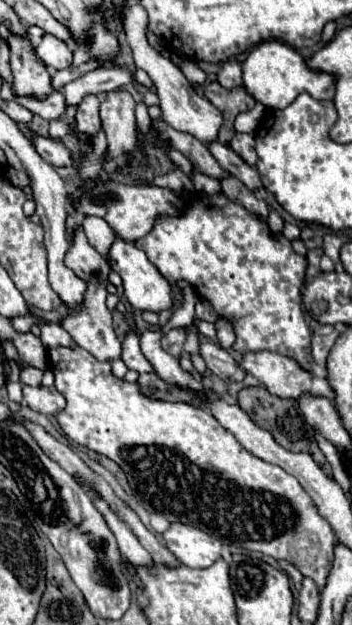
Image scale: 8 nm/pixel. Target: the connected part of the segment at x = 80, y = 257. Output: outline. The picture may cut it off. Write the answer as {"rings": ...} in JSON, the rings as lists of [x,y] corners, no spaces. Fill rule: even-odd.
{"rings":[[[83,229],[75,231],[71,247],[65,255],[65,265],[87,283],[103,283],[111,271],[105,257],[101,257],[87,241]]]}

